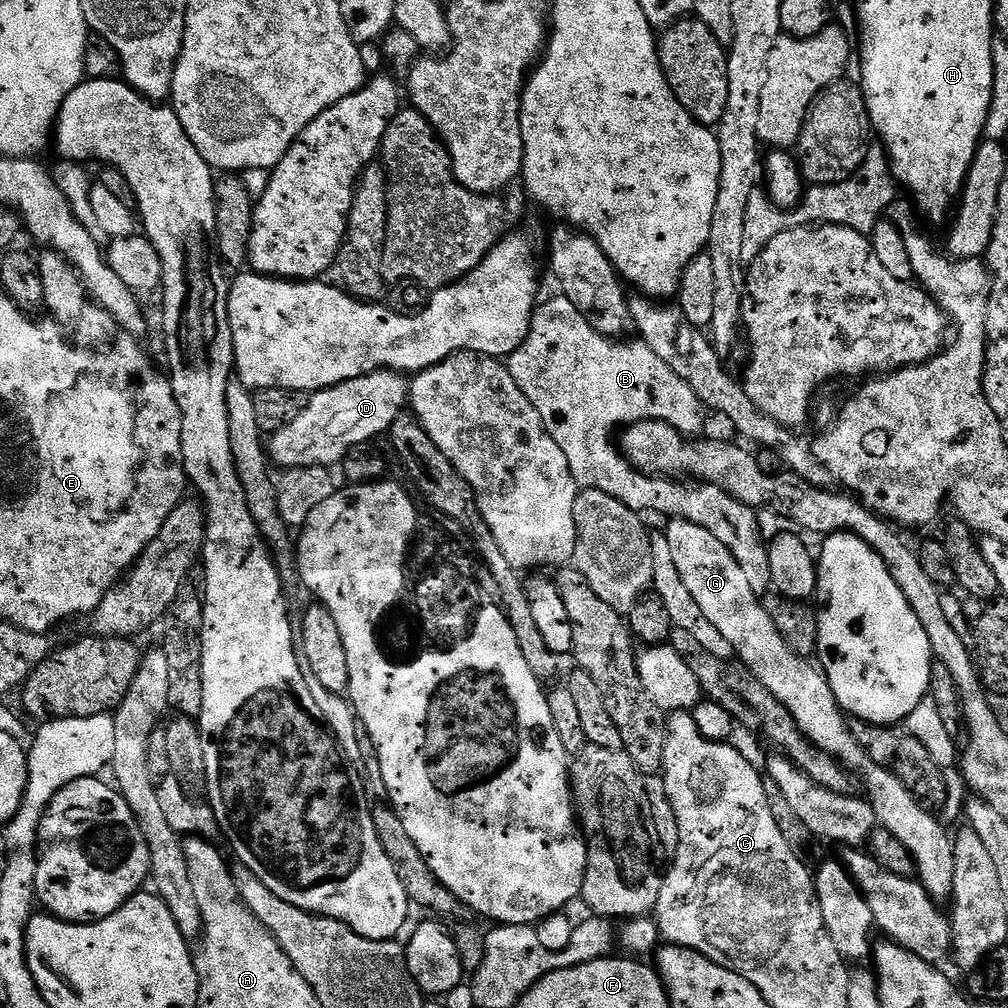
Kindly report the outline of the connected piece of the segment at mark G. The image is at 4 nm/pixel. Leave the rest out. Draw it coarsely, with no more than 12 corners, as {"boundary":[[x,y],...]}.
{"boundary":[[672,518],[702,614],[809,744],[864,776],[877,825],[951,901],[953,837],[852,736],[828,679],[770,622],[734,554]]}

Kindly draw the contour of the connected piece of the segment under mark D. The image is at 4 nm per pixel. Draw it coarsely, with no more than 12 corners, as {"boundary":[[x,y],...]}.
{"boundary":[[371,372],[307,397],[270,440],[281,469],[339,465],[383,437],[410,384]]}

